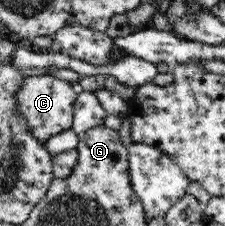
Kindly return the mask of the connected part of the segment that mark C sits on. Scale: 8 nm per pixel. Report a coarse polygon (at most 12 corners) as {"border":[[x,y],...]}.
{"border":[[44,74],[20,88],[19,112],[41,142],[73,126],[76,85]]}

